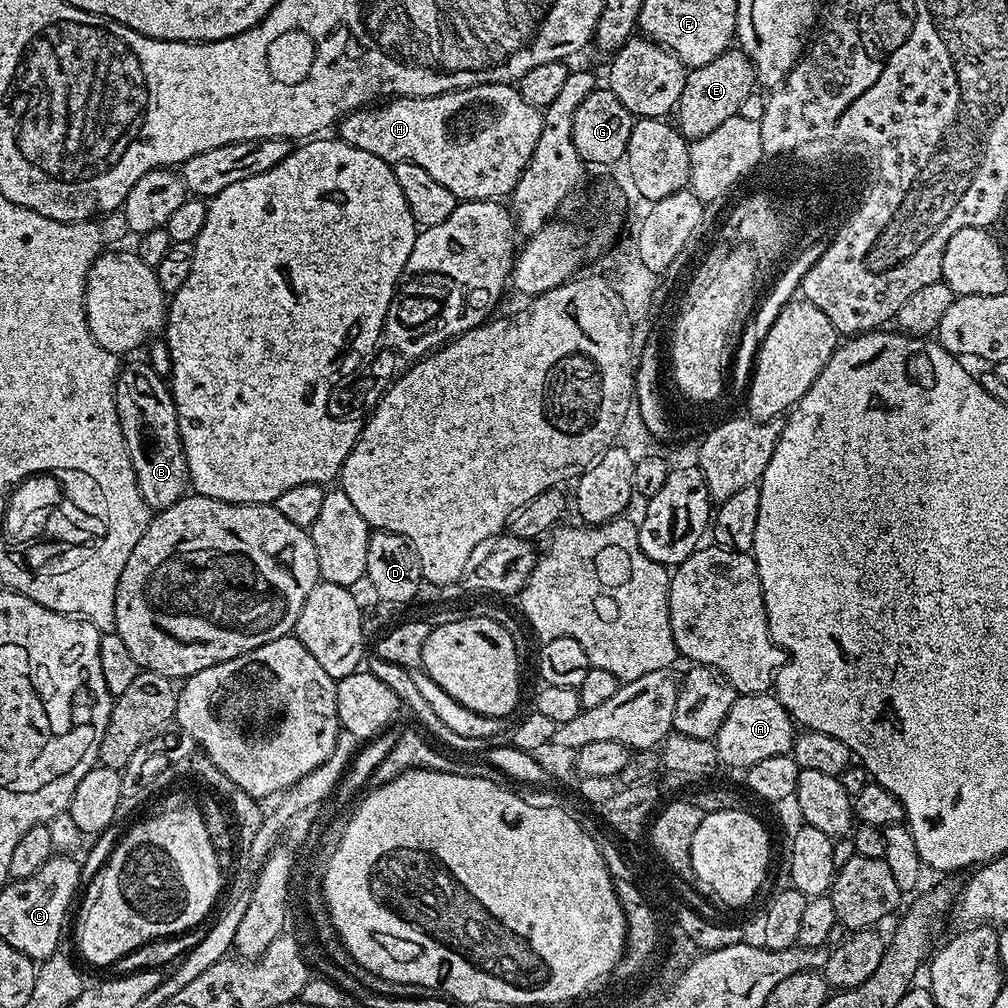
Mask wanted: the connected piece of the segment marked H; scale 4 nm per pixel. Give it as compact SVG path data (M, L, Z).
M479 84L469 88L456 88L453 92L443 92L437 96L401 96L389 99L379 106L359 108L338 121L338 129L340 128L338 136L339 139L345 140L350 146L358 146L358 150L366 150L366 154L374 154L390 165L395 166L405 160L422 166L422 170L426 170L426 174L431 174L438 182L442 182L442 186L446 186L446 190L450 190L450 194L454 194L457 201L494 200L507 197L514 190L518 178L524 173L530 158L534 154L534 146L538 146L538 134L542 134L543 125L543 111L535 108L530 102L526 102L526 98L522 98L519 87L512 84Z

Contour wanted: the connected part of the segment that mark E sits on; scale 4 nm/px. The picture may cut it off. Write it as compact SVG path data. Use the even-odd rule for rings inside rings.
M729 50L718 54L718 58L714 58L714 62L706 62L706 66L698 66L689 71L686 86L682 86L682 98L676 103L674 113L676 128L679 129L686 141L700 140L706 134L710 134L710 130L716 130L718 126L722 126L722 122L726 122L726 118L737 115L743 109L740 107L747 102L752 87L757 87L757 84L756 68L745 52Z

